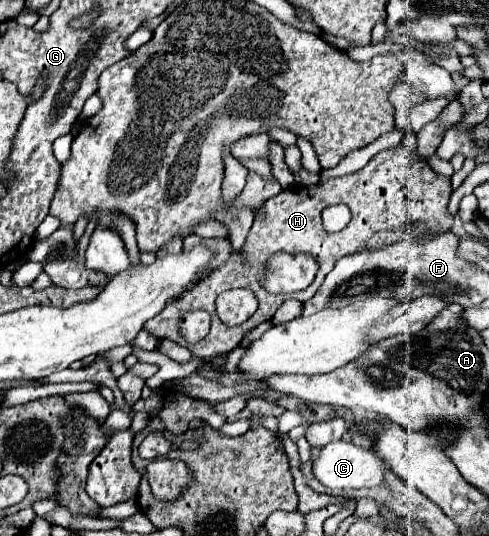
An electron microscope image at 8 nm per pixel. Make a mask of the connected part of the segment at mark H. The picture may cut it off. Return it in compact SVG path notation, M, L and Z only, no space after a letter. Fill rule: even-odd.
M403 146L383 150L363 170L357 170L355 174L349 174L349 176L333 178L323 186L317 184L313 188L307 188L307 192L305 190L283 190L281 194L269 198L263 204L261 214L255 214L255 222L247 236L243 254L233 254L233 258L229 258L225 266L221 266L219 270L211 272L201 282L197 282L191 292L187 292L179 300L171 302L163 312L157 314L157 318L151 318L149 322L145 322L143 328L151 330L151 334L155 334L157 338L167 338L181 346L187 346L193 352L193 356L197 356L197 358L227 354L241 344L241 338L245 332L249 332L251 328L255 328L257 324L261 324L265 320L271 320L275 316L277 308L289 298L289 294L269 294L263 286L263 278L267 272L267 260L273 254L303 252L303 254L309 254L315 258L315 262L319 264L315 280L305 290L293 294L299 302L307 302L309 298L315 296L323 278L327 276L327 272L331 272L331 268L335 266L335 262L339 258L355 254L363 246L367 246L367 250L375 250L379 246L397 242L397 240L417 240L421 236L413 234L409 230L411 224L415 224L415 222L437 220L439 232L451 230L453 220L447 216L447 202L449 202L451 192L453 190L451 190L451 184L447 178L437 176L417 152L409 152ZM331 204L347 204L353 214L347 228L343 228L341 232L335 232L335 234L327 232L321 224L321 210ZM233 288L249 288L257 296L259 308L247 322L229 328L215 314L215 298L221 292L233 290ZM193 310L211 312L211 330L197 344L189 344L179 334L179 320L187 312L193 312Z

